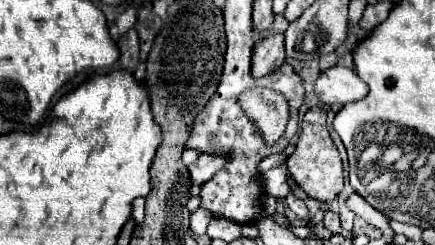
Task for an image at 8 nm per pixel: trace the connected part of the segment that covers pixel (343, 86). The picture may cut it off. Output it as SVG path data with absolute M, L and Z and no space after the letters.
M334 65L320 73L316 95L326 105L346 105L364 99L368 95L368 85L354 73L354 69Z

